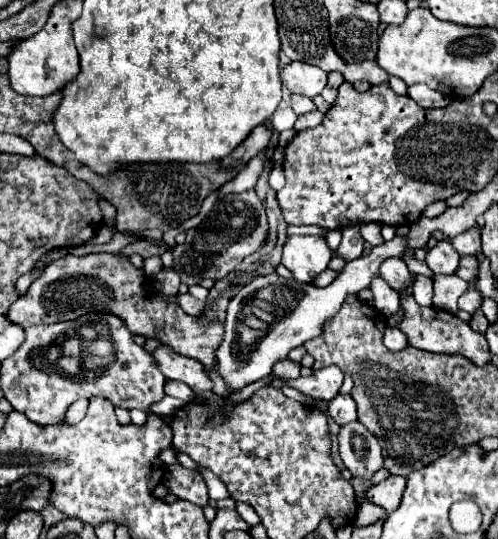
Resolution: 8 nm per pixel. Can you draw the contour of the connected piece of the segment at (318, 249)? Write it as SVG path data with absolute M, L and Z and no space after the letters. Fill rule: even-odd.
M290 236L284 244L282 264L296 280L312 282L326 270L330 256L330 248L322 236Z

